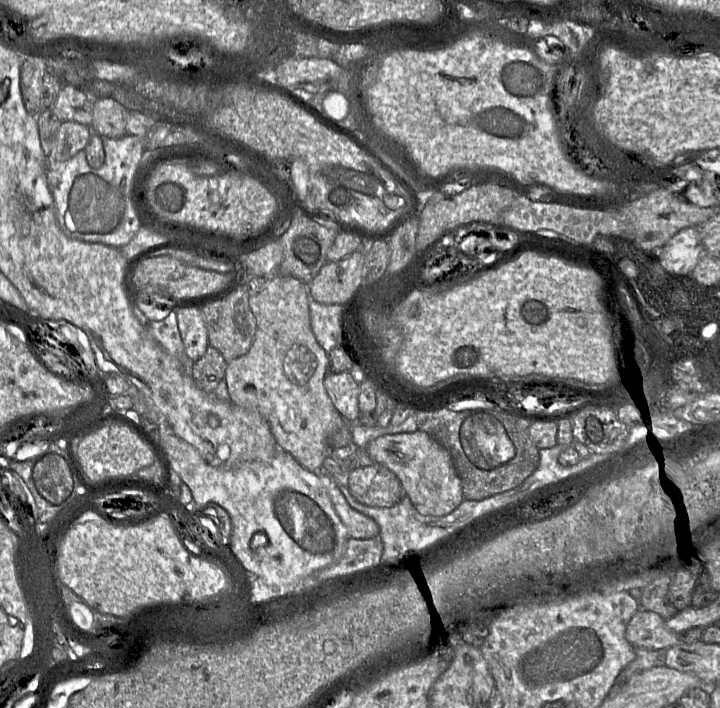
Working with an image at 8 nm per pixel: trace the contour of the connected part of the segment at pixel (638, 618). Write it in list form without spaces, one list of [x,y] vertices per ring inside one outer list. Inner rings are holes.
[[[639,609],[629,621],[625,637],[634,649],[666,650],[679,643],[678,633],[670,630],[657,613]]]

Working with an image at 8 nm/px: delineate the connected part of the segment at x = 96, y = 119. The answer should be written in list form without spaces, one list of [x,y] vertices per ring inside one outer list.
[[[112,98],[95,99],[92,132],[101,137],[121,138],[126,133],[128,110]]]

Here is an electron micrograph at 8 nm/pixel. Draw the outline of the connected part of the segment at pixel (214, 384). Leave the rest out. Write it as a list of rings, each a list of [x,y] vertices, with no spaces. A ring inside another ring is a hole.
[[[209,345],[205,355],[194,362],[192,377],[200,389],[206,393],[213,393],[225,378],[227,366],[223,355]]]

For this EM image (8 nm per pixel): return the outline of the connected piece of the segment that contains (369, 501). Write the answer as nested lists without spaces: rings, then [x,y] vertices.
[[[379,463],[351,471],[347,487],[355,500],[369,507],[392,507],[404,497],[398,477]]]

